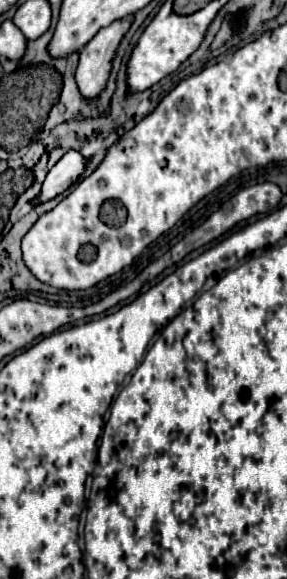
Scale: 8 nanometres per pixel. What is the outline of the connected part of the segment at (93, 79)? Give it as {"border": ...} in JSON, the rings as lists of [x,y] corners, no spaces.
{"border":[[[119,19],[111,23],[109,27],[101,29],[83,49],[79,57],[79,67],[75,73],[77,85],[85,97],[97,97],[109,77],[111,71],[111,59],[127,33],[131,21],[129,19]]]}

